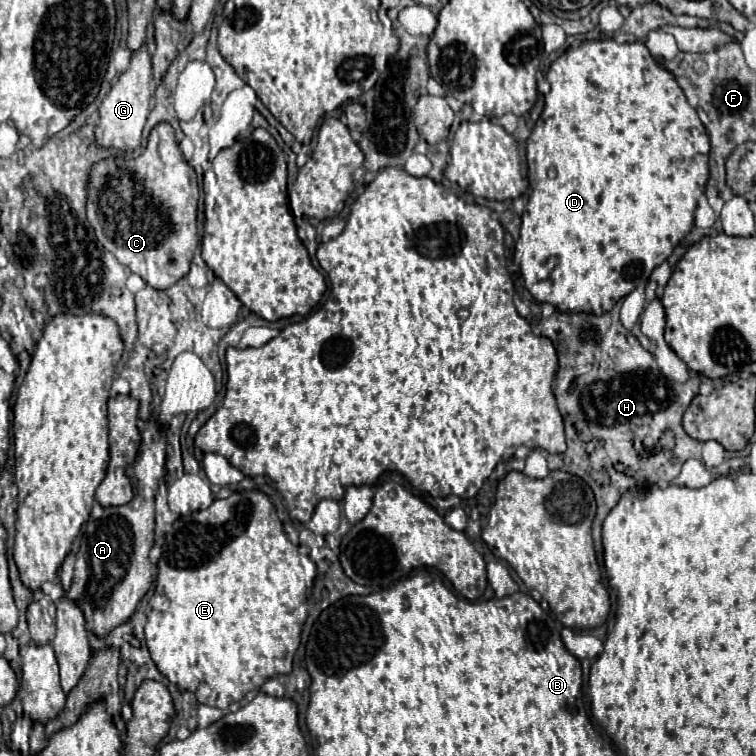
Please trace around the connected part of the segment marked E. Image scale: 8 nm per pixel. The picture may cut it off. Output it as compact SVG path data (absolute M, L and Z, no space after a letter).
M251 491L251 493L231 493L227 499L215 499L211 507L205 511L195 511L187 517L179 517L169 531L165 533L165 551L159 559L159 571L157 571L157 581L155 581L155 595L151 597L147 605L147 625L145 625L145 641L151 653L153 663L157 669L179 689L193 691L197 695L199 703L205 703L209 707L217 709L229 709L231 703L239 703L245 699L249 691L259 691L265 679L281 675L281 673L291 673L291 661L293 655L299 647L299 637L303 623L307 619L307 589L311 589L317 568L315 563L299 551L295 543L289 541L287 533L283 531L283 525L275 513L275 507L271 499L261 493L261 491Z

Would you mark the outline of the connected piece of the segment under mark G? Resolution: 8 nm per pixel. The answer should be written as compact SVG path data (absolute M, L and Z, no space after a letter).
M149 45L139 47L131 53L129 67L119 75L113 89L105 95L99 113L101 123L95 129L97 143L101 147L117 147L123 151L133 151L141 143L141 131L149 115L149 101L153 95L153 73L151 73L151 51Z

